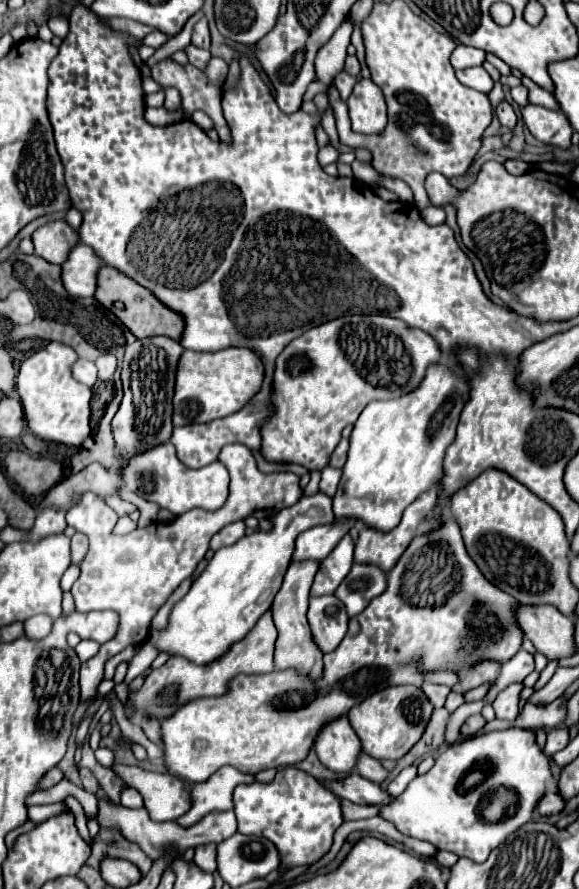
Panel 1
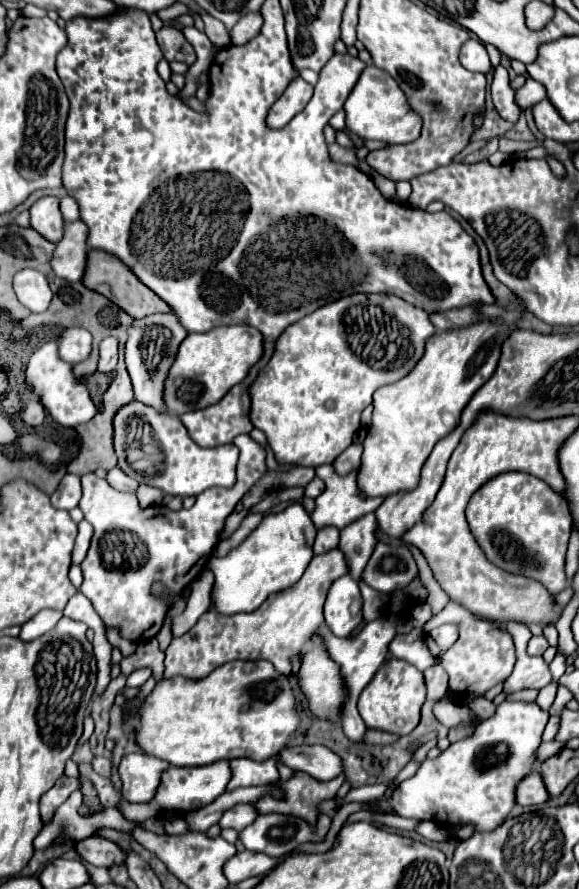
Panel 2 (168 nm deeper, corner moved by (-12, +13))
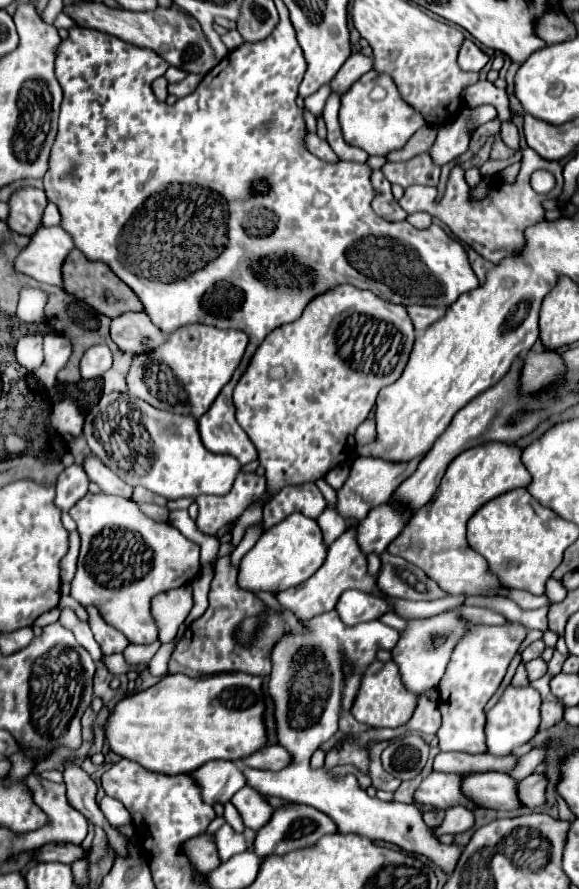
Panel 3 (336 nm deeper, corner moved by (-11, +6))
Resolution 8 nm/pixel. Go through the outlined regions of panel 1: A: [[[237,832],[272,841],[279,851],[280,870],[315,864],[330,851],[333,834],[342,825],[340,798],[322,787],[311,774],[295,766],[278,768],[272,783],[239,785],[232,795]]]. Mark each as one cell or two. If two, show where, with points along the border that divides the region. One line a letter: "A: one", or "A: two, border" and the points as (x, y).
A: one

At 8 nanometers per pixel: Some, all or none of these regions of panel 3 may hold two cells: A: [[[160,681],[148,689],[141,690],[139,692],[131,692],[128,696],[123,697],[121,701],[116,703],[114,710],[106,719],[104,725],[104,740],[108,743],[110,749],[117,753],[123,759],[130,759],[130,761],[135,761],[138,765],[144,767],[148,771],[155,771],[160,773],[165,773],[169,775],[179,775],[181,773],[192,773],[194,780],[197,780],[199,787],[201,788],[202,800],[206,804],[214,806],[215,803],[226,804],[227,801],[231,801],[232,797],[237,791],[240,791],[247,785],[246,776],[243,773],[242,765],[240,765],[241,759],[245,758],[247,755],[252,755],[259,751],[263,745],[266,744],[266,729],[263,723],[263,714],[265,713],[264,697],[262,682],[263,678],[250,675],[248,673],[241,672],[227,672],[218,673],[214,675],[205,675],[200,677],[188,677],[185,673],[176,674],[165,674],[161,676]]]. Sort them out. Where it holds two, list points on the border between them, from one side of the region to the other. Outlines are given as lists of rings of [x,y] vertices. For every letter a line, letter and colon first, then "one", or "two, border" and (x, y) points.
A: two, border (239, 764), (236, 761), (226, 759), (208, 760), (191, 772)

